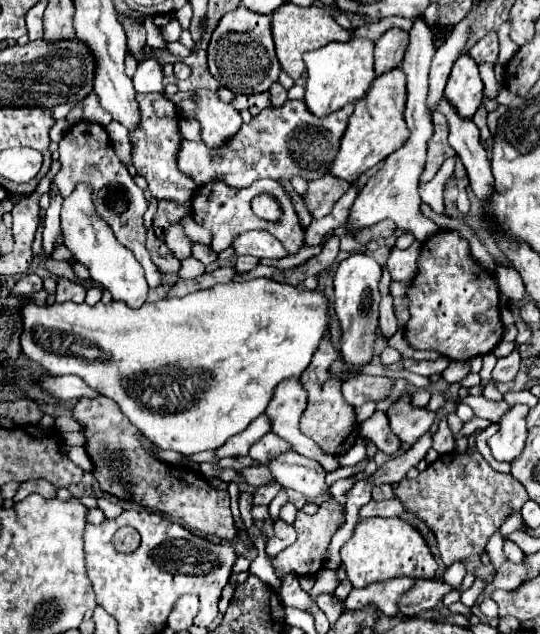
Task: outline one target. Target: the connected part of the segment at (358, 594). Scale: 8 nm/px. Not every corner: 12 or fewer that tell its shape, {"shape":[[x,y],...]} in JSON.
{"shape":[[412,578],[354,588],[346,610],[374,606],[386,616],[398,612],[398,598],[412,588]]}

